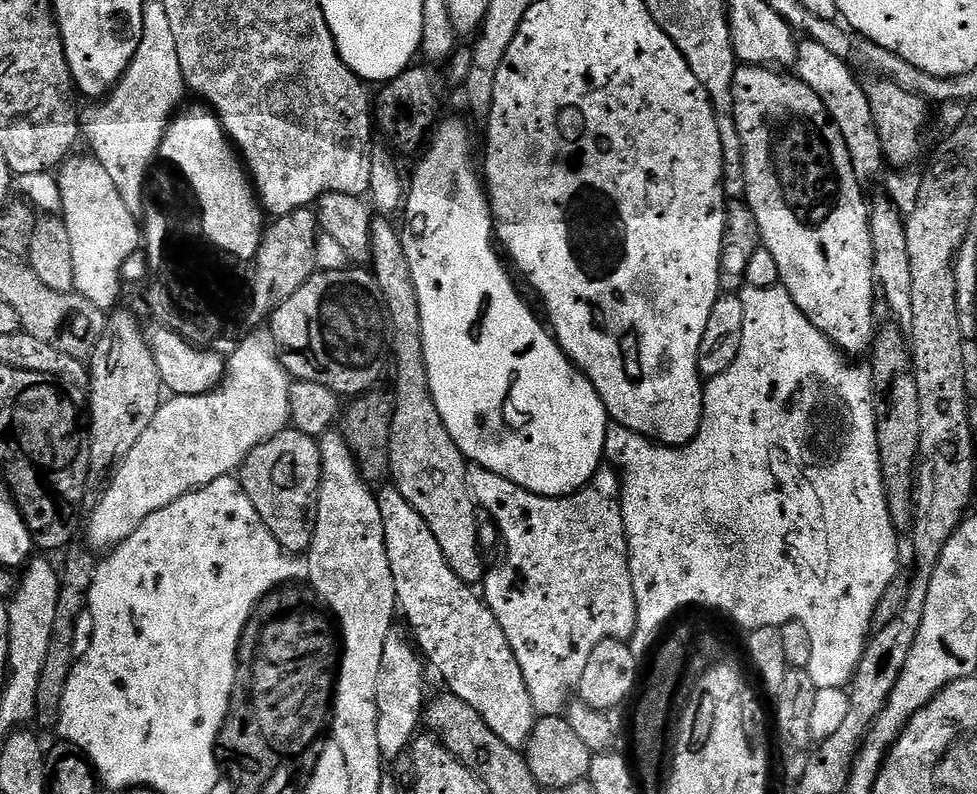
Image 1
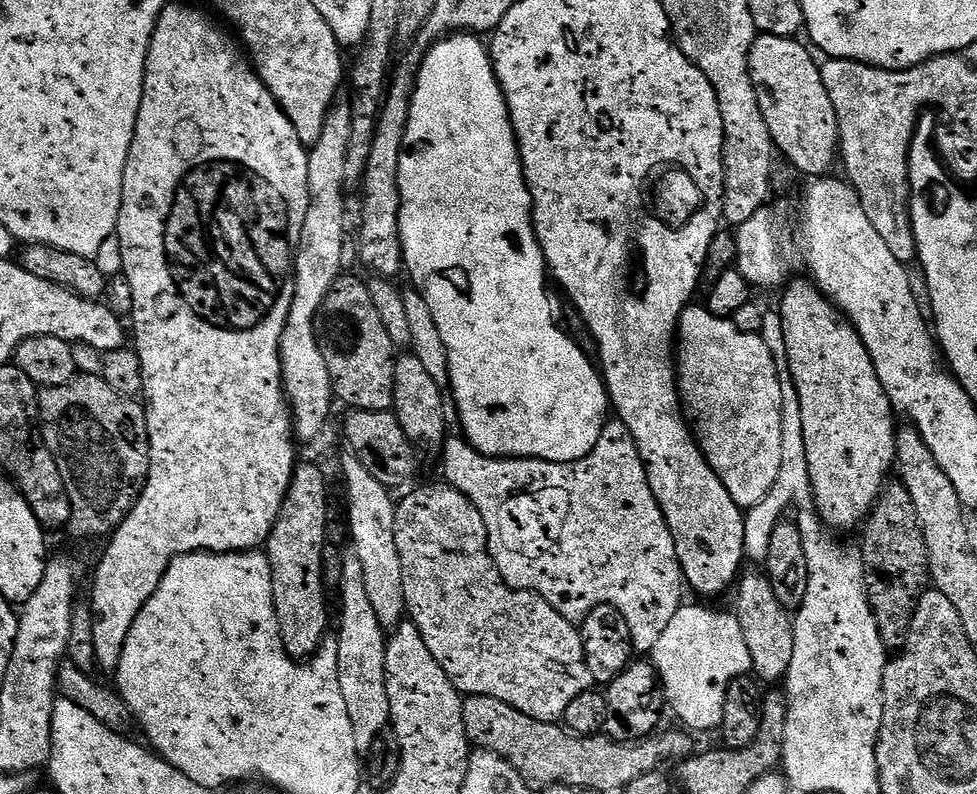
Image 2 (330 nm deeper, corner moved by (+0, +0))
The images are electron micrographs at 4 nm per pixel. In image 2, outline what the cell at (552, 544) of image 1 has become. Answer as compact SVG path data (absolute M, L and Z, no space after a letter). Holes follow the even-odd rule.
M618 418L609 419L594 450L569 464L484 456L456 436L449 435L442 445L443 479L478 506L488 531L488 553L504 581L521 592L536 592L546 598L562 618L577 626L584 623L590 610L603 604L614 606L630 626L633 649L640 654L652 653L670 618L685 603L686 585L670 526L666 526L654 490L650 490L646 466L628 427Z

